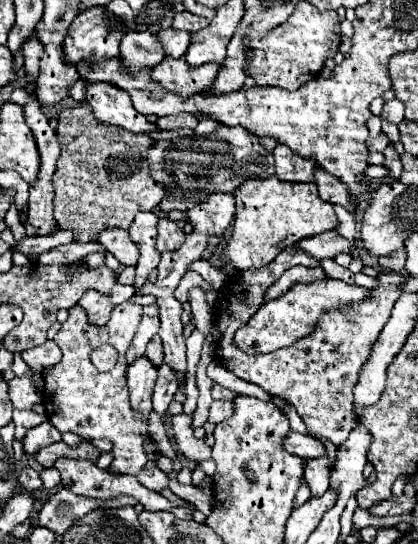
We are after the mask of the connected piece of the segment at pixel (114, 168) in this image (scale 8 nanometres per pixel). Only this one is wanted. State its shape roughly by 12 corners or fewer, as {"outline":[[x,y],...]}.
{"outline":[[60,111],[54,219],[80,243],[168,189],[154,139]]}

